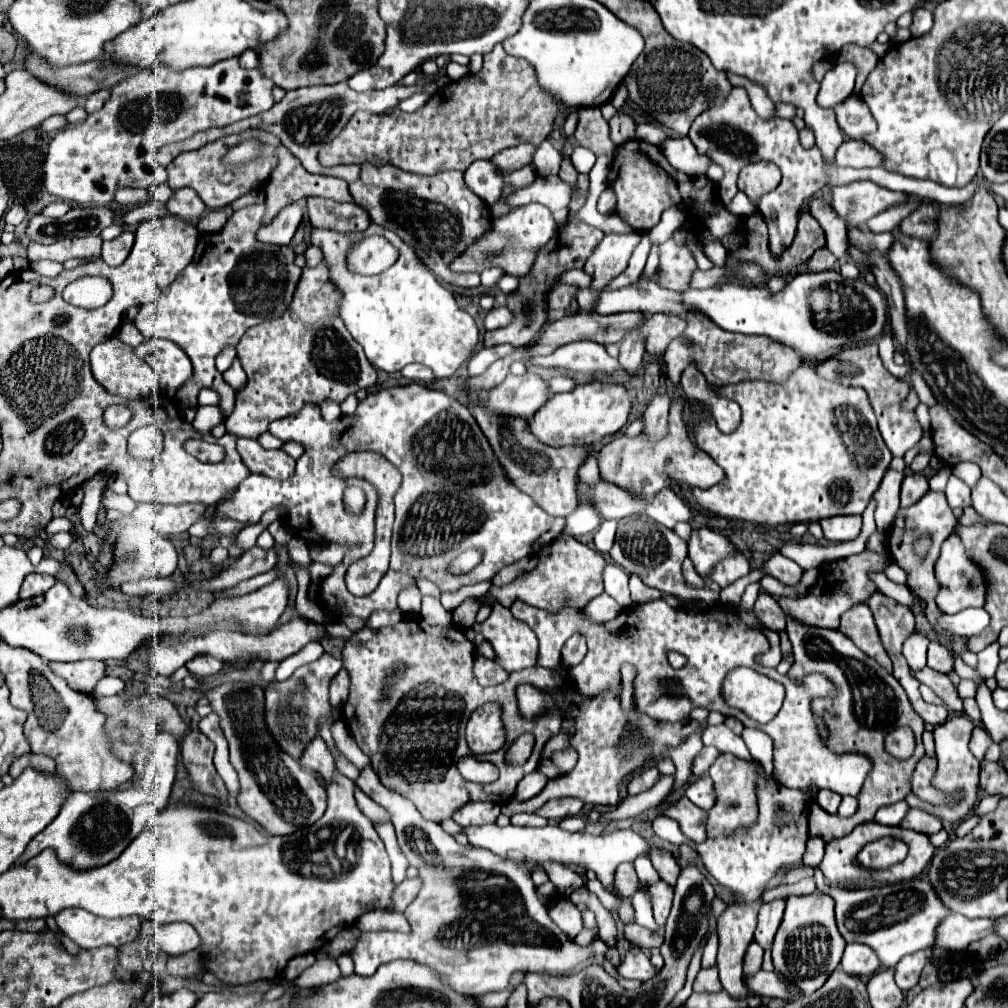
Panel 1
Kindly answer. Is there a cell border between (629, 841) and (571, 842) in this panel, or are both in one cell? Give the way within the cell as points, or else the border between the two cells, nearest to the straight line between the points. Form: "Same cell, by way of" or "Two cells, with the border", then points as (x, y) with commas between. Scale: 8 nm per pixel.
Same cell, by way of (572, 843)

